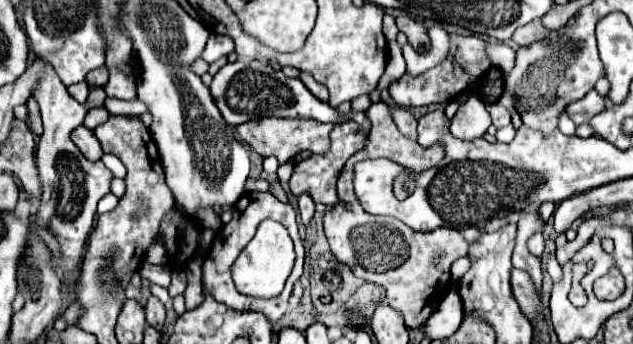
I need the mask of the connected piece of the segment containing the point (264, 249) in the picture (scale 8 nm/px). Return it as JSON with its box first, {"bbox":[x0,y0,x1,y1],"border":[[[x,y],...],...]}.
{"bbox":[232,220,296,298],"border":[[[264,220],[258,226],[256,236],[250,240],[250,244],[242,250],[242,254],[238,256],[238,260],[232,266],[232,278],[234,278],[238,292],[246,294],[246,296],[254,296],[254,298],[278,296],[284,288],[286,278],[292,272],[294,258],[296,258],[294,246],[292,246],[292,238],[288,236],[288,230],[274,220]]]}

